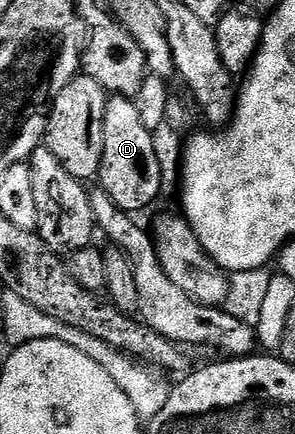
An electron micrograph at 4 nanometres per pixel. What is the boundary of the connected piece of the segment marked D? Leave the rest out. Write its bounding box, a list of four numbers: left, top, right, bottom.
[97,94,163,213]

